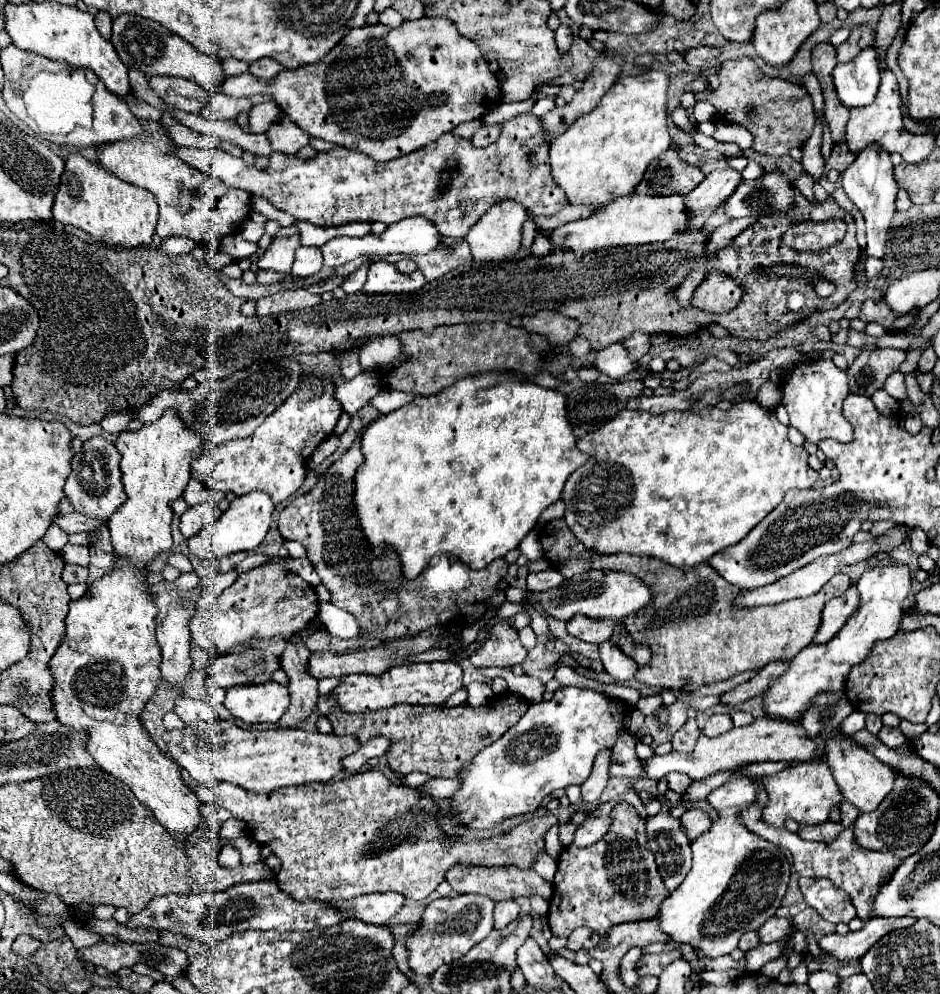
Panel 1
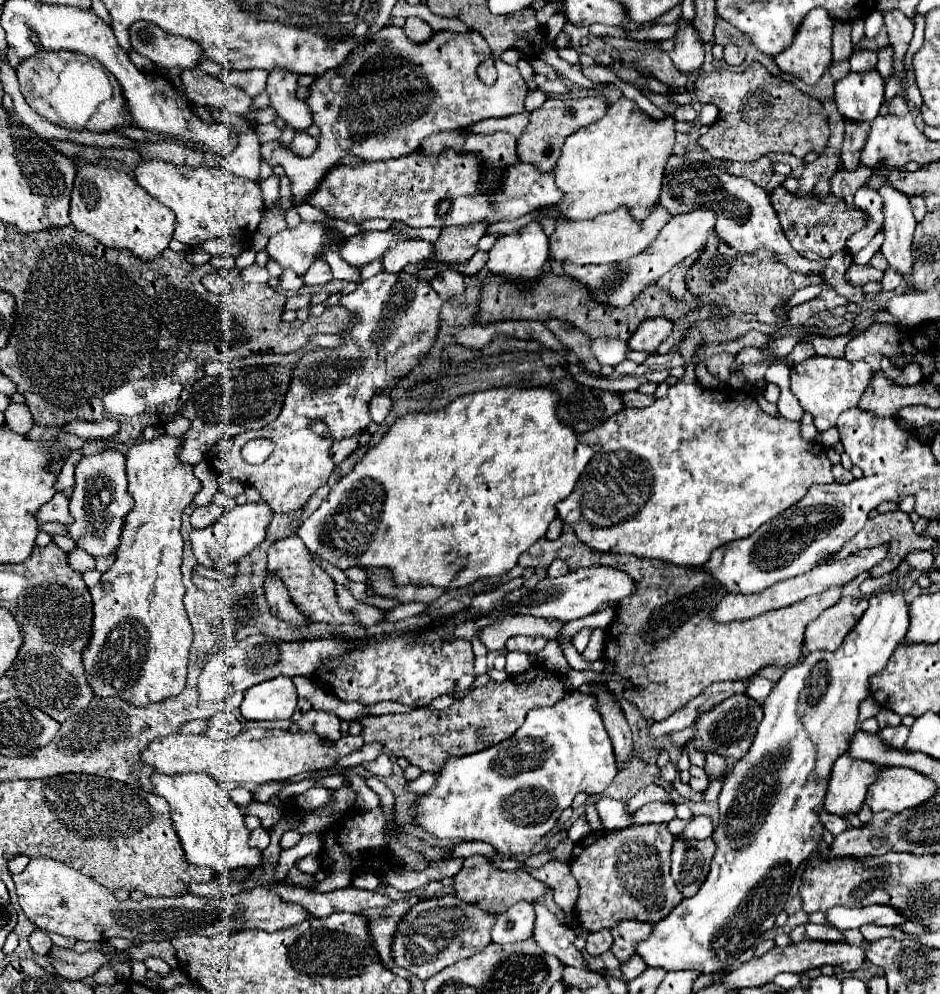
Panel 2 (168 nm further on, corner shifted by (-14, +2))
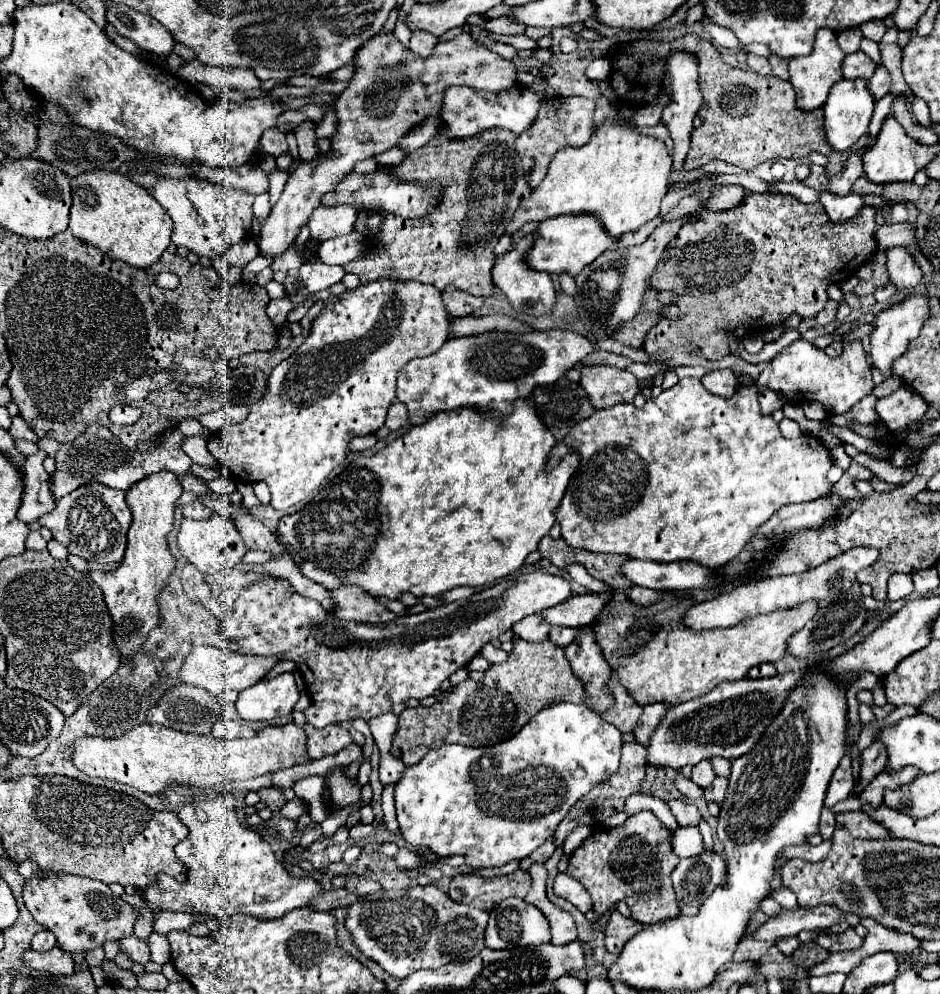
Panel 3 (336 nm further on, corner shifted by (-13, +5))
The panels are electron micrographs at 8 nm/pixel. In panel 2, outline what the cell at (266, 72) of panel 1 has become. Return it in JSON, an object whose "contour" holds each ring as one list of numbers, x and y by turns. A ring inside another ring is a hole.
{"contour":[[274,70,268,74,266,92,270,94,270,106,274,106,278,116,296,132,306,132,314,120,308,104,296,98,296,88,298,74,286,70]]}

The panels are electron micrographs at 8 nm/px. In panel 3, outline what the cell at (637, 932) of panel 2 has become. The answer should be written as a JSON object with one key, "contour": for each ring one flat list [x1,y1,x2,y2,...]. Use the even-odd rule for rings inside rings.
{"contour":[[613,911,611,917,609,917,609,923,605,927,605,947,607,947,607,951,620,954,625,943,641,929,643,929,643,925,637,923,635,919,623,917,619,911]]}

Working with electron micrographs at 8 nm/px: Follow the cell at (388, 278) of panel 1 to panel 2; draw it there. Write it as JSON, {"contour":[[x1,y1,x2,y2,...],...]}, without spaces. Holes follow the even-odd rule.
{"contour":[[384,272,362,280,358,288,342,296,338,304,354,316,350,330,344,334,344,342,338,348,306,352,294,364,278,420,260,430,224,438,210,448,210,464,220,474,256,488,274,514,288,514,302,508,310,496,328,482,336,468,330,458,332,442,368,428,372,422,368,410,370,400,404,380,430,352,440,332,442,298,428,282,420,282,414,274],[312,418,324,420,332,436,322,438,314,434,308,428],[252,438,268,438,274,442,272,454,262,464,248,464,240,454,242,446]]}

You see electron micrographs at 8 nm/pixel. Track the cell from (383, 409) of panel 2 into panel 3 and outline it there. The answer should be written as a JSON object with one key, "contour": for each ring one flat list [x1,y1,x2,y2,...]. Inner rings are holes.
{"contour":[[395,401,395,403,389,407,389,415,387,415,387,419,385,419,385,427,389,427,391,431,395,431,395,429,399,429,401,425,405,425,407,417,409,417,409,413,407,413,405,405,401,405,399,401]]}

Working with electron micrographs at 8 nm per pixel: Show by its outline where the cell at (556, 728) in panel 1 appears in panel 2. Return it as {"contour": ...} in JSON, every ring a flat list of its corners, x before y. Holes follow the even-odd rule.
{"contour":[[578,690,570,692,564,700,560,700,554,706,548,708,532,708,526,716,526,722,514,732,514,736,510,736,510,740,504,740,502,744,494,744,482,752,476,754,468,754,468,756,452,756,442,764,442,770,436,774,436,784,434,788,430,788,426,794,422,794,416,804,410,808,410,818,428,834,444,840,460,840,460,842,486,842,490,844,502,858,514,858,518,854,528,854,532,852,532,848,554,828,554,824,558,822,558,814,566,808,572,806,572,800,578,792,586,792,586,794,602,794,614,780,614,776,618,774,616,768,616,758,614,758,614,748,612,742,608,738,606,728,602,726,602,718,598,716,598,710,594,708,594,696,590,694,582,694]]}

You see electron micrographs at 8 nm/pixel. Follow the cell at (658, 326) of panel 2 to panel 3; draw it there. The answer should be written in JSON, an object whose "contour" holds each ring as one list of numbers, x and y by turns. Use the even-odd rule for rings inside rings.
{"contour":[[749,193,749,197,745,197,745,201,735,209,723,213,709,213,701,209,693,221,681,227,677,239,671,241,665,257,649,277,649,285,657,291,677,293,681,317,663,317,655,327,651,327,643,349,651,355,661,355,667,349,691,343,697,345,707,359,717,361,729,353,727,341,731,337,747,335,749,329,785,321,793,313,801,315,803,319,817,317,829,299,827,287,851,277,875,255,875,227,873,207,863,207,855,217,835,223,829,219,821,203,801,203,791,195]]}

